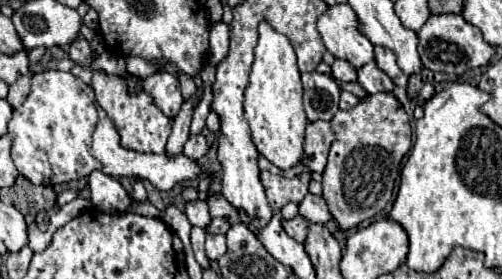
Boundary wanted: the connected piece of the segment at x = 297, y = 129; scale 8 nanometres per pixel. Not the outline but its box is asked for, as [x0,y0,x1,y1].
[245,22,305,170]

